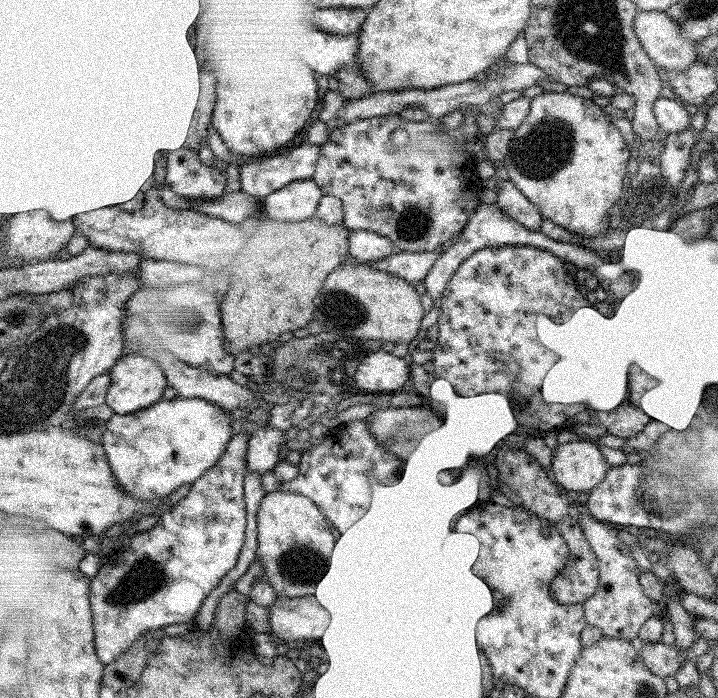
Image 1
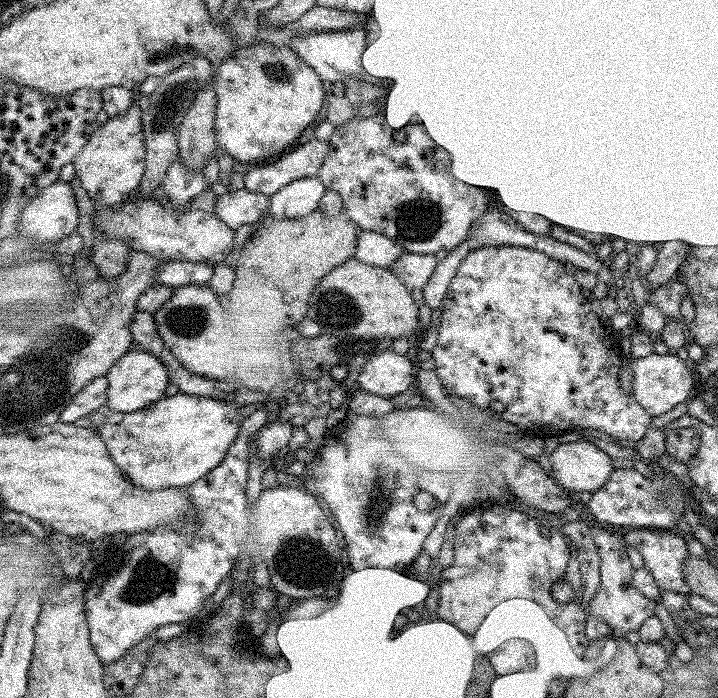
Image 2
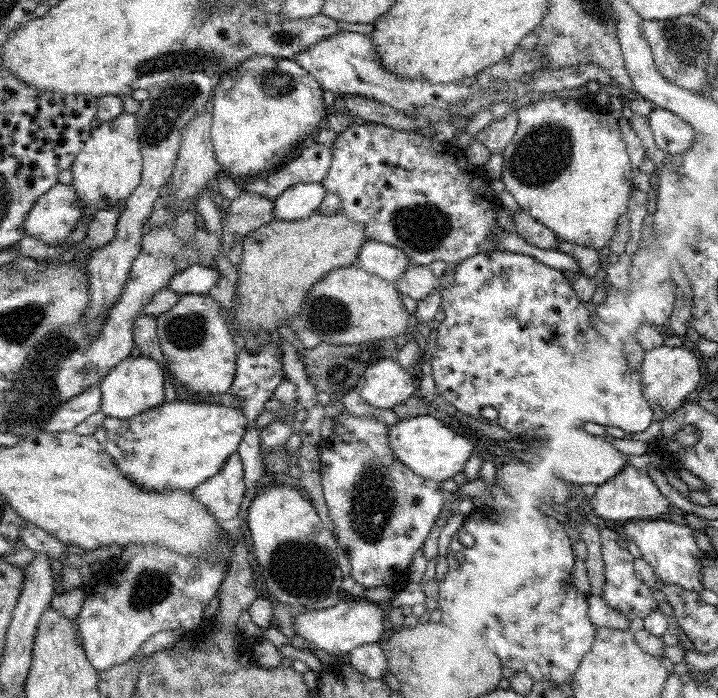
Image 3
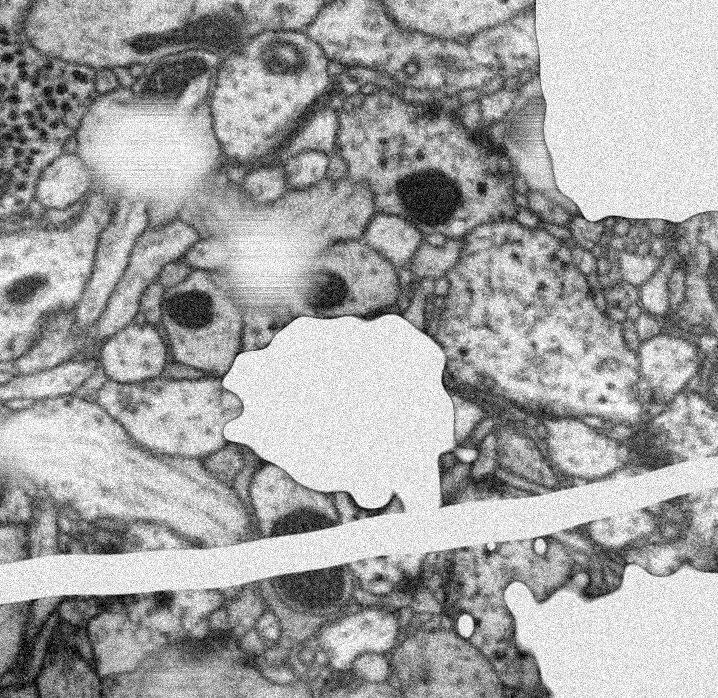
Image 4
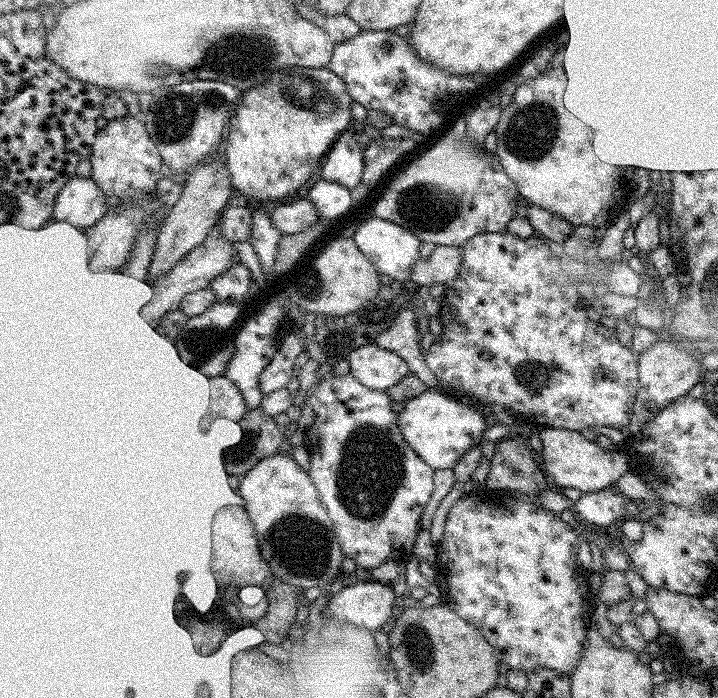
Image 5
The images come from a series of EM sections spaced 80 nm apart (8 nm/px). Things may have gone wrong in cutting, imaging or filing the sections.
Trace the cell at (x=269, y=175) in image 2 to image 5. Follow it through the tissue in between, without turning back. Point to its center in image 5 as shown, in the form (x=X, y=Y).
(x=344, y=164)

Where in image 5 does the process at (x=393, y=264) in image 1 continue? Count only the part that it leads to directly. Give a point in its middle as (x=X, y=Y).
(x=442, y=267)

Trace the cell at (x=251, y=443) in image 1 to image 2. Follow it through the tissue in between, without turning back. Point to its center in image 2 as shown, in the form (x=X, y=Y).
(x=273, y=436)

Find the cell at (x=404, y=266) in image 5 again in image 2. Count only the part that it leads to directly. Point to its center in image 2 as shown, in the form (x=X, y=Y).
(x=378, y=251)

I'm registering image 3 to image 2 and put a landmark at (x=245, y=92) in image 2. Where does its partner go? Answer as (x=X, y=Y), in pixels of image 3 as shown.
(x=241, y=100)

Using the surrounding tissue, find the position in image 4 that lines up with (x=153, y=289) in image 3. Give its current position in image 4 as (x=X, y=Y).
(x=154, y=263)

